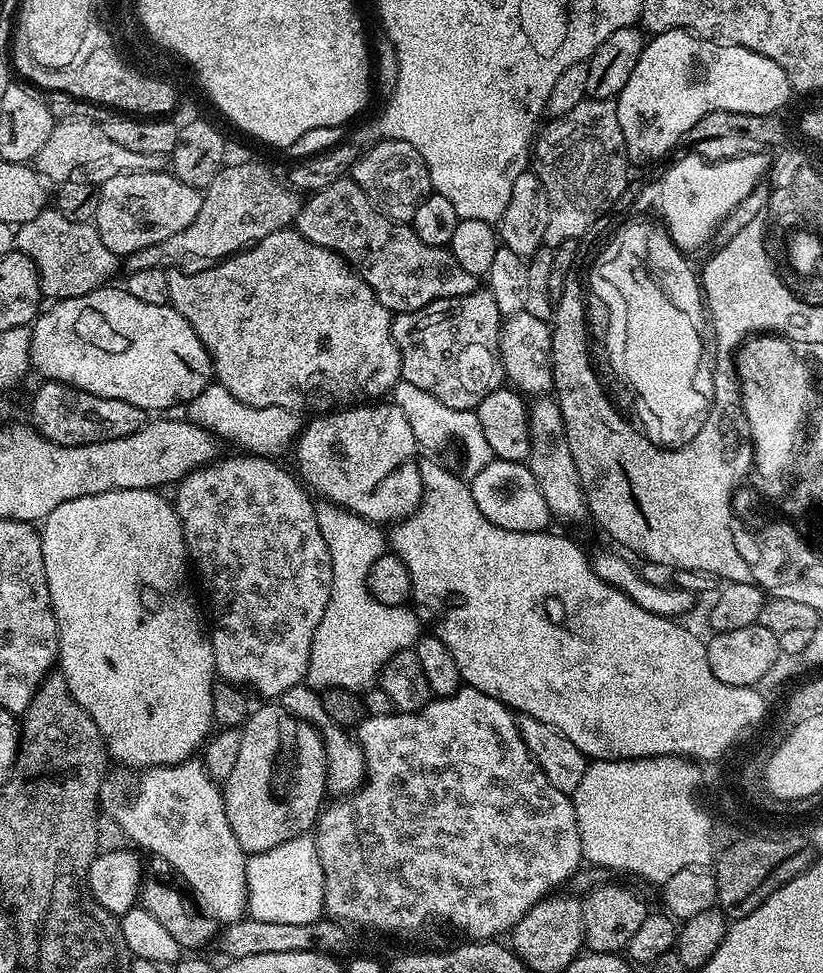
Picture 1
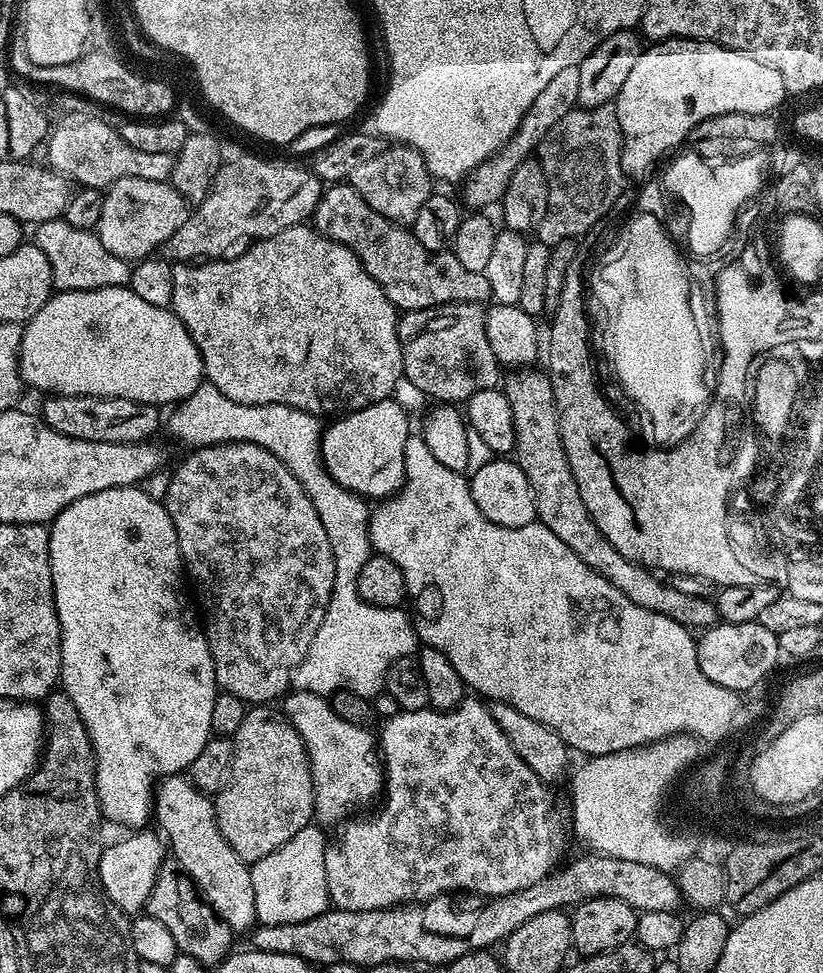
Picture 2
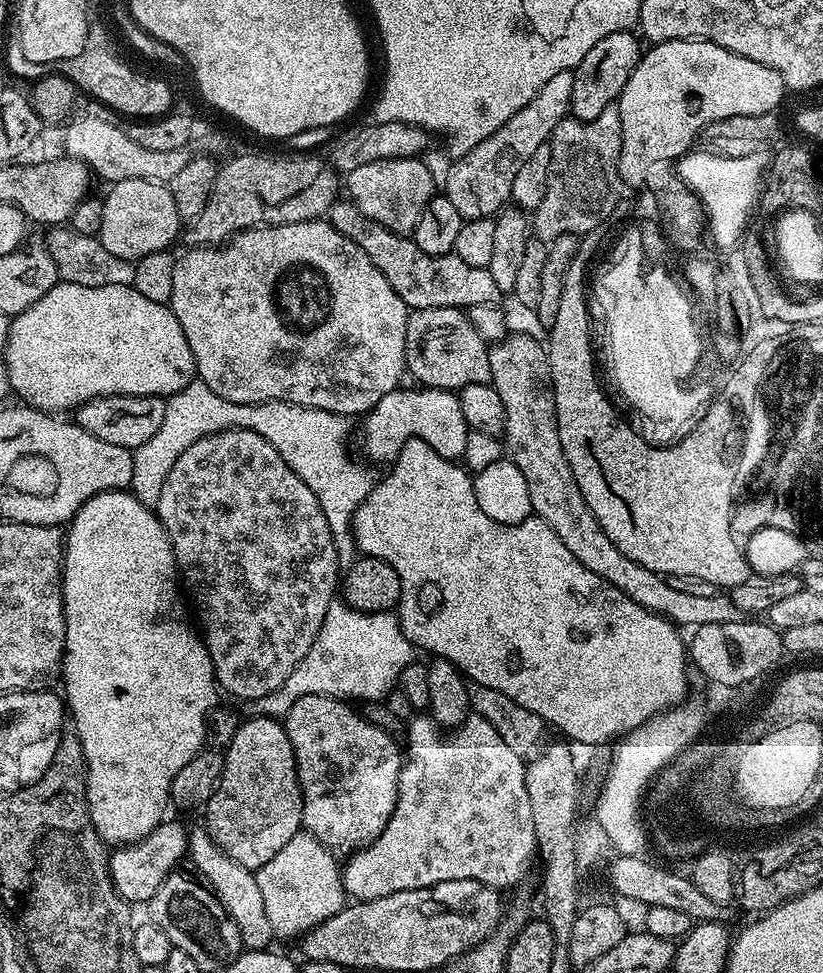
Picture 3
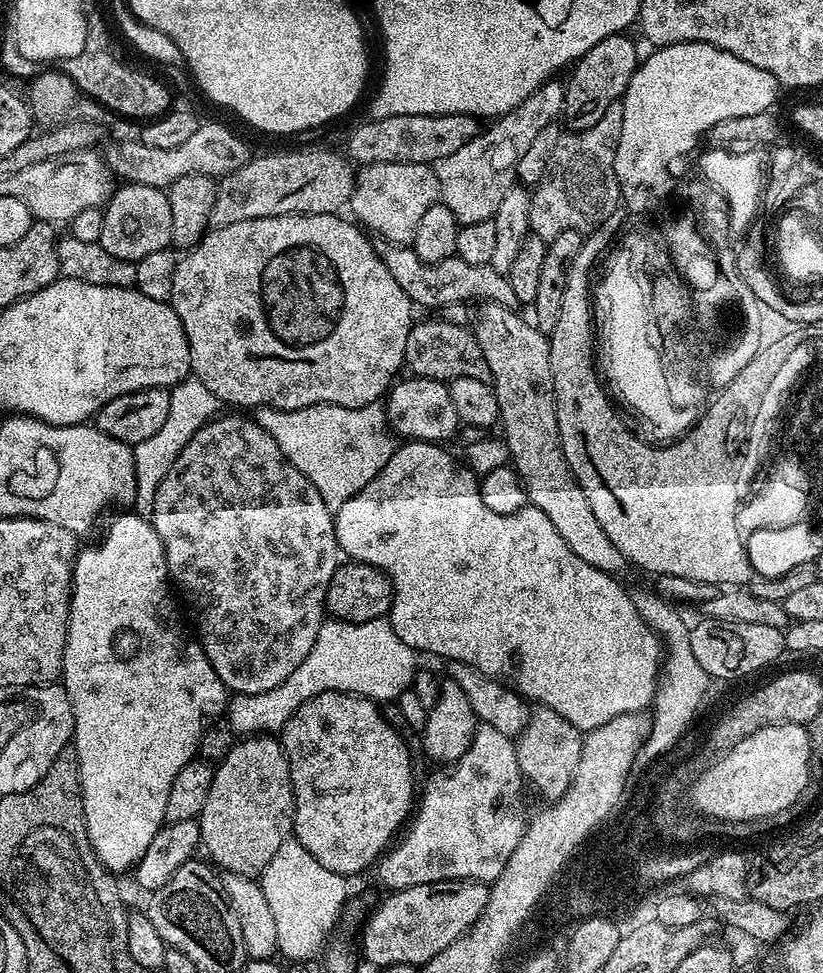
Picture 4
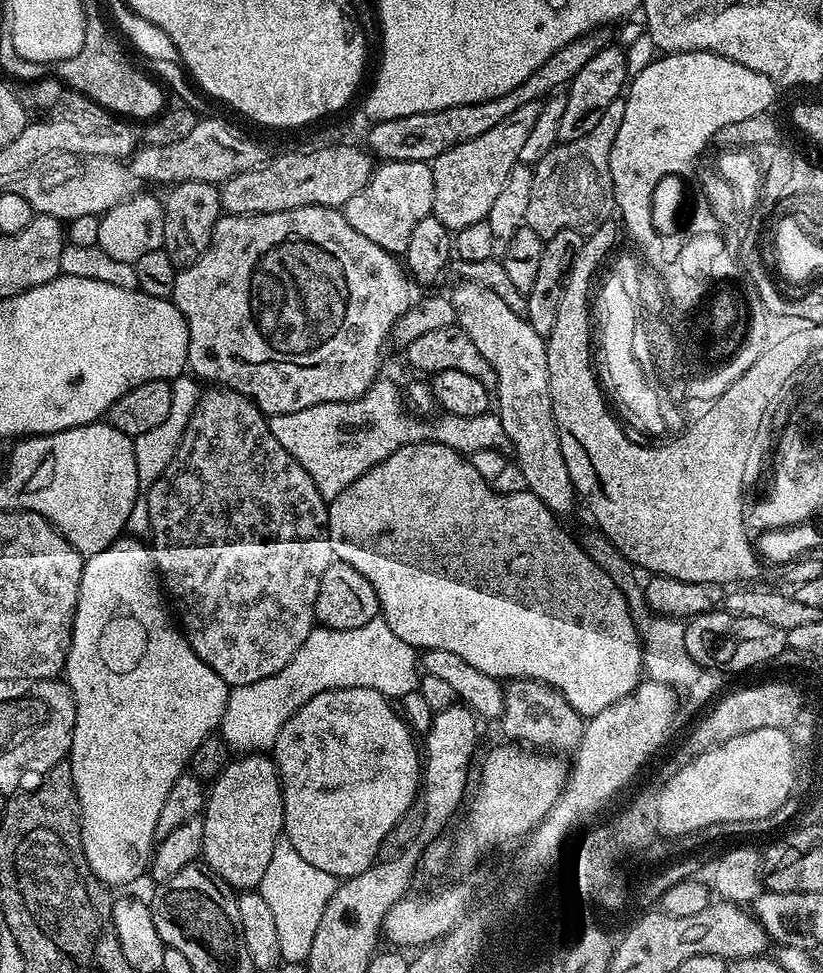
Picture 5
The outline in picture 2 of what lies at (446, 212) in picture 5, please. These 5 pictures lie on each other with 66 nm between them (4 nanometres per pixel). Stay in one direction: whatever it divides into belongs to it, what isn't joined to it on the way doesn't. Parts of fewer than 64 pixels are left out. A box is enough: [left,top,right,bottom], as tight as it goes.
[462,66,578,210]

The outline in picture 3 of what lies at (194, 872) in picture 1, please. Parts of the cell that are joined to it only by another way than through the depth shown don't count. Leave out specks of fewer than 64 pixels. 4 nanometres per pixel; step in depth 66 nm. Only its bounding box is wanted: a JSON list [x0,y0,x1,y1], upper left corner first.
[188,826,273,950]

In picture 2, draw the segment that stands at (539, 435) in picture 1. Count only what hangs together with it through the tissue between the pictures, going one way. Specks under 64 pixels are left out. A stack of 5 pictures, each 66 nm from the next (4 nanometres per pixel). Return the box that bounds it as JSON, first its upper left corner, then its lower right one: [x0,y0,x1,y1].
[502,370,717,630]

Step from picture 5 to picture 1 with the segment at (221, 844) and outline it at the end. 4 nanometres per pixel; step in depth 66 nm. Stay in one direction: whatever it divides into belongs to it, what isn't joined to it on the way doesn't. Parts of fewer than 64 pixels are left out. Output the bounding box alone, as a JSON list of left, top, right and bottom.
[222,702,328,854]

